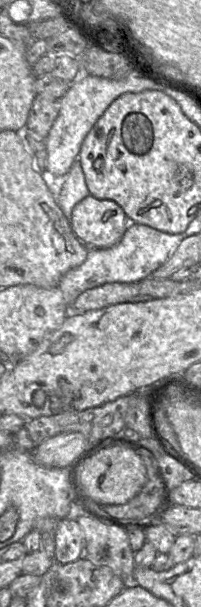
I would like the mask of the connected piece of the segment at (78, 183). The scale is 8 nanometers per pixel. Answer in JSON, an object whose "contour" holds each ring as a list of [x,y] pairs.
{"contour":[[[78,158],[64,178],[54,181],[53,189],[58,206],[70,222],[73,208],[90,195]]]}

